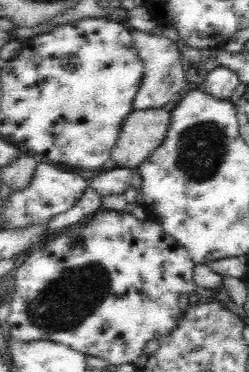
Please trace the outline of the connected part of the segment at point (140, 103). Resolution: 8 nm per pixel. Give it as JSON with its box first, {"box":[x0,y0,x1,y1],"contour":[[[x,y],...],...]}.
{"box":[129,26,189,110],"contour":[[[129,26],[134,37],[134,47],[138,49],[139,59],[143,62],[143,76],[138,92],[132,100],[132,110],[163,108],[168,102],[175,101],[189,86],[182,69],[179,43],[162,36],[159,31],[140,31]]]}

